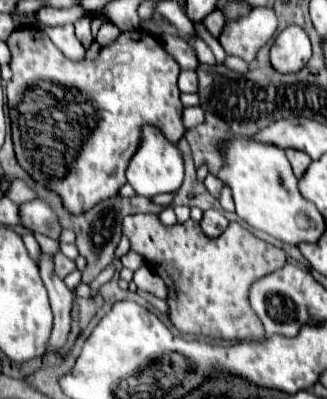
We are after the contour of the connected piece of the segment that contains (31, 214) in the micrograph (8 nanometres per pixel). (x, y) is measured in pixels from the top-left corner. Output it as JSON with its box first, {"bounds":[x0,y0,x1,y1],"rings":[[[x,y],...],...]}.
{"bounds":[21,200,61,240],"rings":[[[41,200],[21,204],[21,220],[27,230],[39,232],[51,240],[59,240],[61,224],[57,220],[57,214],[53,210],[49,210],[49,204],[45,204]]]}

